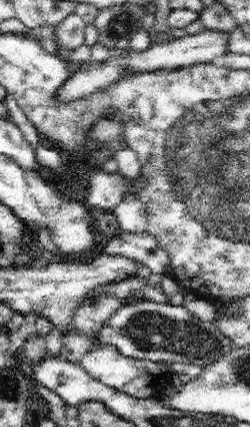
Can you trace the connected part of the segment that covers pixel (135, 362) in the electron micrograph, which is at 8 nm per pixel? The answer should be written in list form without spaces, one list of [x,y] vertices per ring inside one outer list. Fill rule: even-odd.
[[[97,344],[85,353],[78,362],[91,377],[98,379],[108,387],[138,398],[153,398],[165,392],[165,389],[175,383],[178,378],[171,373],[168,362],[154,362],[146,359],[135,359],[123,356],[117,347],[107,344]]]

